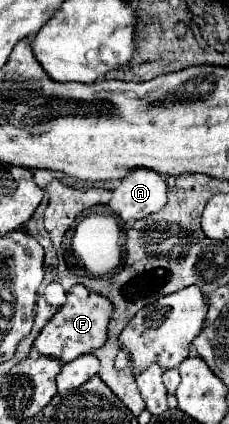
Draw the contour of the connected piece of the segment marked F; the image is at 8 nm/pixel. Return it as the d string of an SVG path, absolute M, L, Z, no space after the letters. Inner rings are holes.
M75 284L67 292L67 302L57 310L57 314L39 332L39 336L35 340L35 350L39 354L47 354L47 356L59 358L63 362L71 362L71 360L79 358L81 354L95 352L97 348L101 348L107 342L113 310L115 310L115 306L107 296L93 292L83 284Z

